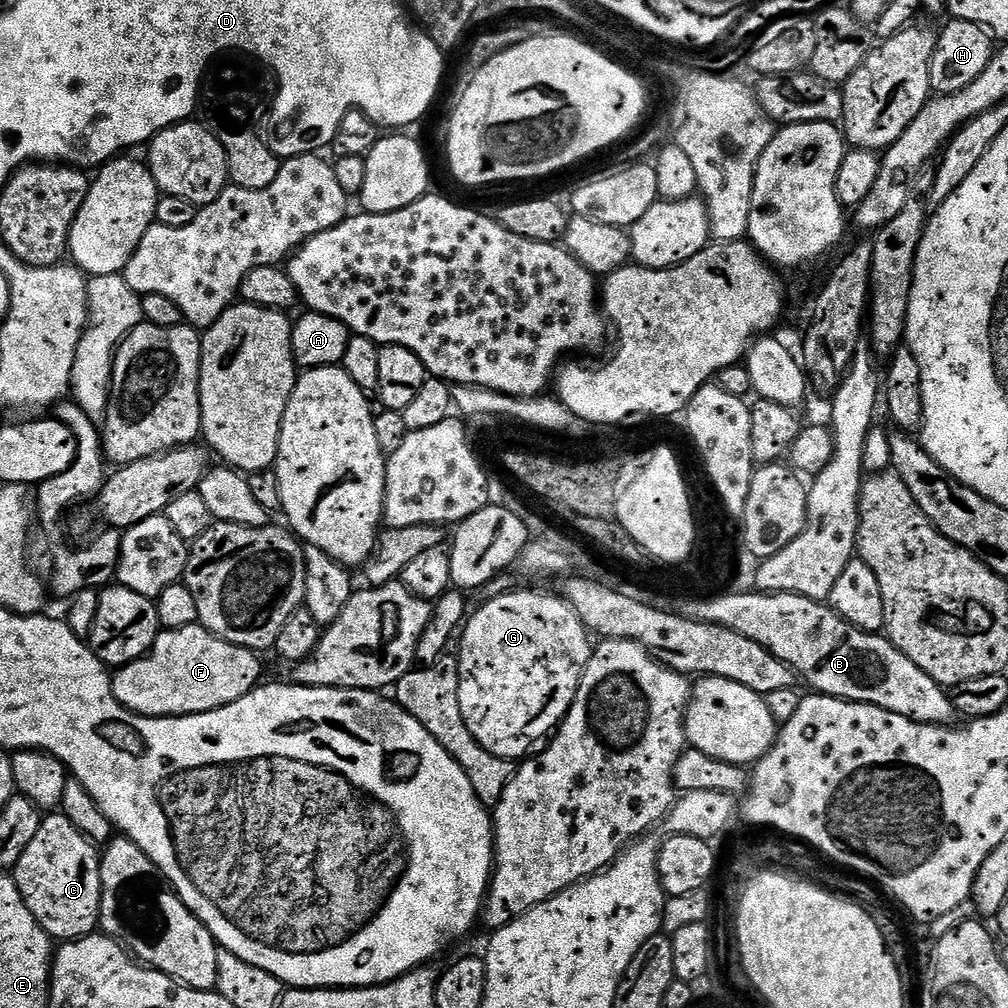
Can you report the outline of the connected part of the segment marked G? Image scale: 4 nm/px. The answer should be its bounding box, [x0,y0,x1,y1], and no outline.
[458,590,594,762]

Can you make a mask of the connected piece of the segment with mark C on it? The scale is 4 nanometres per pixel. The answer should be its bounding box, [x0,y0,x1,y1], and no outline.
[14,814,102,942]

